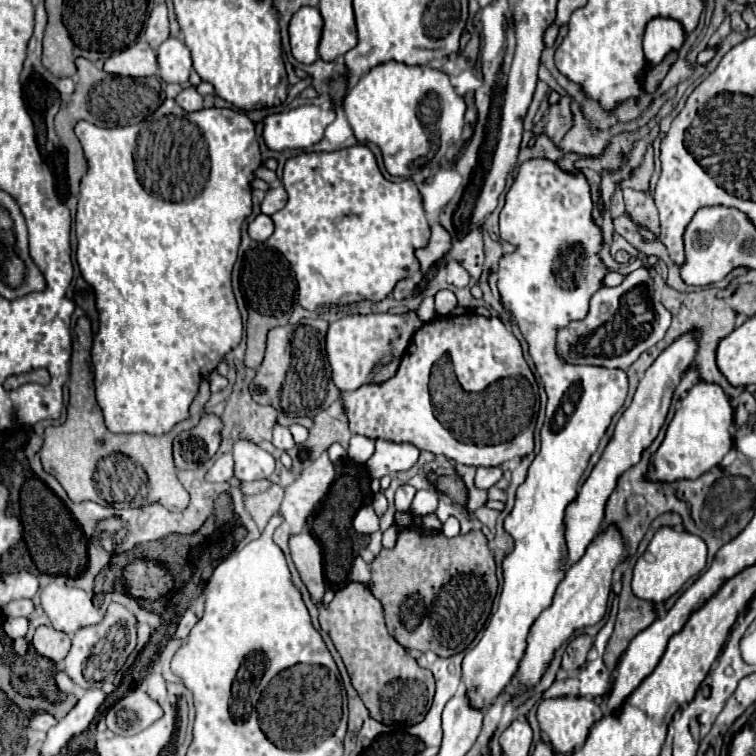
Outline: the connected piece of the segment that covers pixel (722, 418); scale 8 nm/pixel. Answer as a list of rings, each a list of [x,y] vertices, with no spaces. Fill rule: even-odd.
[[[698,382],[694,384],[686,398],[682,398],[680,408],[666,428],[666,436],[658,450],[652,454],[652,466],[648,478],[652,482],[674,482],[674,480],[694,480],[718,466],[720,460],[732,448],[730,426],[734,422],[734,412],[728,396],[718,384]]]

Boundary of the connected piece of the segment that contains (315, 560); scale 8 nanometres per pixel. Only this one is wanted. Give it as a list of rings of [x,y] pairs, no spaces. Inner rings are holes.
[[[300,532],[288,538],[290,556],[296,564],[308,592],[312,594],[314,602],[320,602],[326,590],[324,572],[322,572],[322,552],[316,538],[310,532]]]

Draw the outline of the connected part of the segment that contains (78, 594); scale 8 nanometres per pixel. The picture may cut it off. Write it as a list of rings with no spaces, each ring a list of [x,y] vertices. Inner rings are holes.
[[[50,582],[42,588],[40,600],[52,626],[74,636],[78,628],[98,624],[102,620],[102,614],[98,612],[98,608],[94,608],[93,595],[94,590],[88,594],[80,588]]]

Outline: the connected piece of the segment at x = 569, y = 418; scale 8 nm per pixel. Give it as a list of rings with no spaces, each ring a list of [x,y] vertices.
[[[528,160],[520,166],[514,184],[506,194],[506,204],[500,212],[500,236],[516,246],[512,254],[504,254],[498,262],[498,292],[502,304],[508,312],[514,314],[514,320],[528,342],[530,356],[536,364],[536,370],[542,378],[544,390],[548,394],[546,420],[540,430],[540,454],[536,454],[526,482],[516,490],[516,502],[512,512],[504,520],[504,530],[514,538],[514,550],[508,552],[502,560],[504,584],[500,594],[500,604],[496,614],[492,614],[488,628],[484,630],[482,640],[466,654],[462,662],[464,682],[468,686],[468,696],[474,708],[490,706],[496,696],[508,686],[518,664],[526,652],[526,638],[536,622],[536,618],[552,604],[556,586],[564,578],[566,564],[566,508],[570,502],[578,498],[578,482],[588,468],[590,456],[596,452],[602,436],[606,434],[614,414],[624,406],[628,394],[628,378],[622,370],[610,368],[594,368],[594,366],[570,366],[558,360],[554,352],[556,330],[570,324],[572,320],[582,320],[588,312],[588,302],[592,294],[602,286],[602,278],[606,276],[606,266],[598,258],[598,250],[602,246],[600,228],[592,220],[592,198],[590,186],[586,178],[578,172],[576,176],[560,170],[552,160]]]

